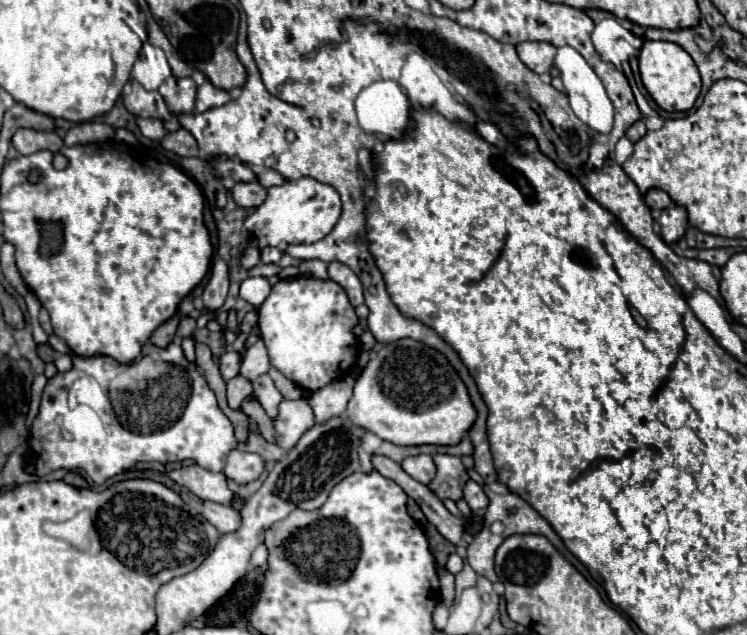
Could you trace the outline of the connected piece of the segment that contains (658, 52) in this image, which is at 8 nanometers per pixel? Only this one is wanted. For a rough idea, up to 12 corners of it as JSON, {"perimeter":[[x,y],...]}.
{"perimeter":[[645,41],[641,81],[665,111],[689,111],[701,91],[677,43]]}

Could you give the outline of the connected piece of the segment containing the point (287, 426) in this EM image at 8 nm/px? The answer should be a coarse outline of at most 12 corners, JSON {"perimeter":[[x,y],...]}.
{"perimeter":[[305,399],[283,401],[273,421],[277,445],[295,443],[315,425]]}

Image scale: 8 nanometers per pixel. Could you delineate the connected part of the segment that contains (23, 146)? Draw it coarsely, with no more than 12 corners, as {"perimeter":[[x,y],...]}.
{"perimeter":[[15,131],[11,145],[19,155],[33,155],[41,149],[57,153],[63,139],[57,133]]}

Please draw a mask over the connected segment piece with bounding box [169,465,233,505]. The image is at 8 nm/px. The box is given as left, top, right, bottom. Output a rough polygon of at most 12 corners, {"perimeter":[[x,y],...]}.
{"perimeter":[[199,465],[171,471],[203,501],[229,505],[233,493],[223,473]]}

